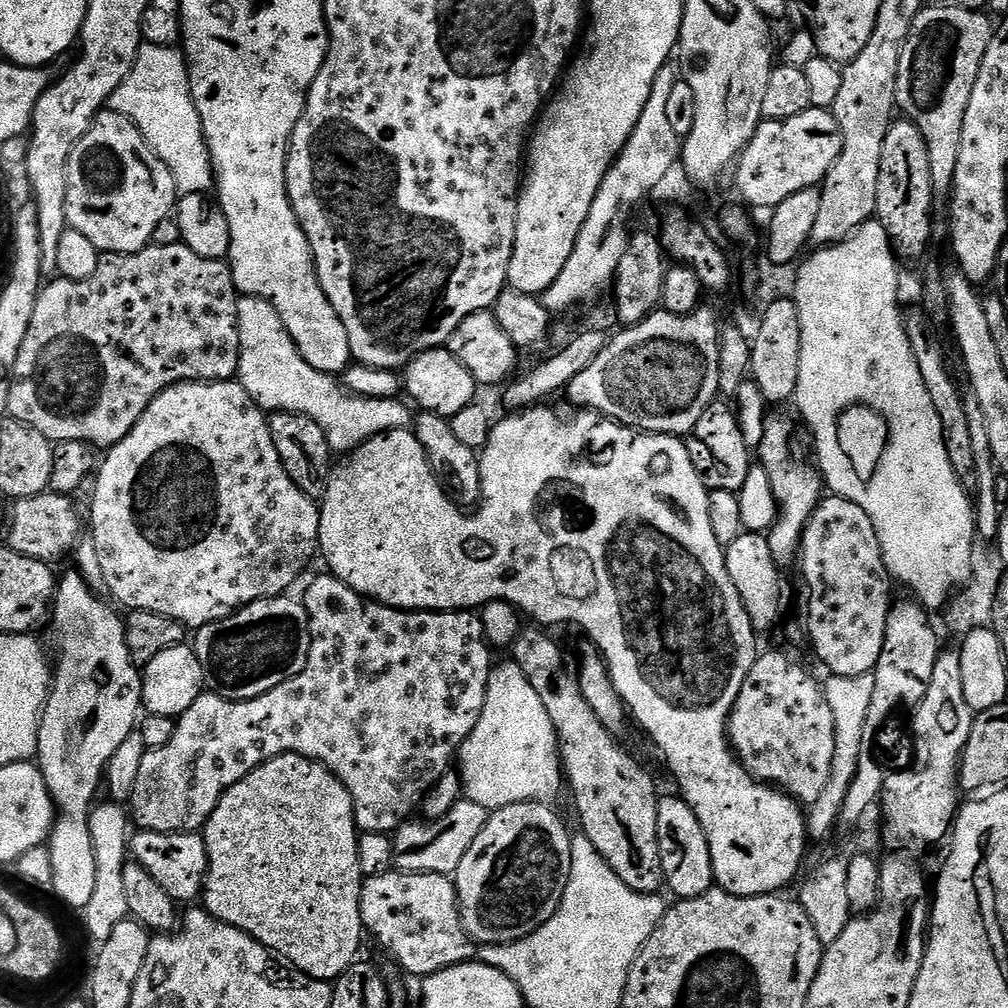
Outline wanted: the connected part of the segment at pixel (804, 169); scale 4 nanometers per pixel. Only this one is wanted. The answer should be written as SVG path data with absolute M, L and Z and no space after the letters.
M810 107L802 114L794 114L794 118L764 120L734 165L736 188L745 200L741 201L753 209L771 210L786 202L790 194L798 194L798 190L823 185L843 145L840 124L827 108Z

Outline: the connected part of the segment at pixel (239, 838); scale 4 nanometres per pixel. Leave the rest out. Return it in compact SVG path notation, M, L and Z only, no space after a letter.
M288 752L284 756L275 756L274 759L258 766L250 774L246 774L242 782L226 790L214 814L210 814L210 818L204 823L202 835L206 842L206 854L208 855L208 877L204 879L202 904L214 918L250 934L259 944L265 944L277 957L283 958L293 968L302 970L315 980L335 982L349 966L357 963L359 956L356 955L360 952L360 939L365 939L366 936L360 913L360 885L365 879L364 871L360 869L358 862L358 842L361 833L356 826L350 794L346 786L342 786L342 782L330 769L316 760L305 756L295 756L293 752Z

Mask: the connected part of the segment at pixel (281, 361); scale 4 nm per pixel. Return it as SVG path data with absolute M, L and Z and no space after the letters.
M256 296L239 297L238 334L238 383L251 394L256 405L263 408L265 413L297 412L314 418L314 422L322 426L333 453L351 453L380 432L389 432L391 428L413 423L414 412L407 403L400 404L399 399L379 400L353 395L335 375L314 370L314 366L302 358L282 318L278 318L278 310L268 300L260 300Z

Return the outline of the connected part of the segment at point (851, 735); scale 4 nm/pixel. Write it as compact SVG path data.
M871 672L857 676L829 675L823 681L826 702L830 702L830 710L834 714L834 738L836 750L834 762L830 770L830 782L826 782L826 790L822 790L822 798L810 805L806 812L809 841L824 840L840 823L842 802L846 802L846 794L850 790L850 782L854 782L854 774L858 770L858 753L862 746L862 734L866 730L866 714L870 714L870 702L874 699L874 675Z

